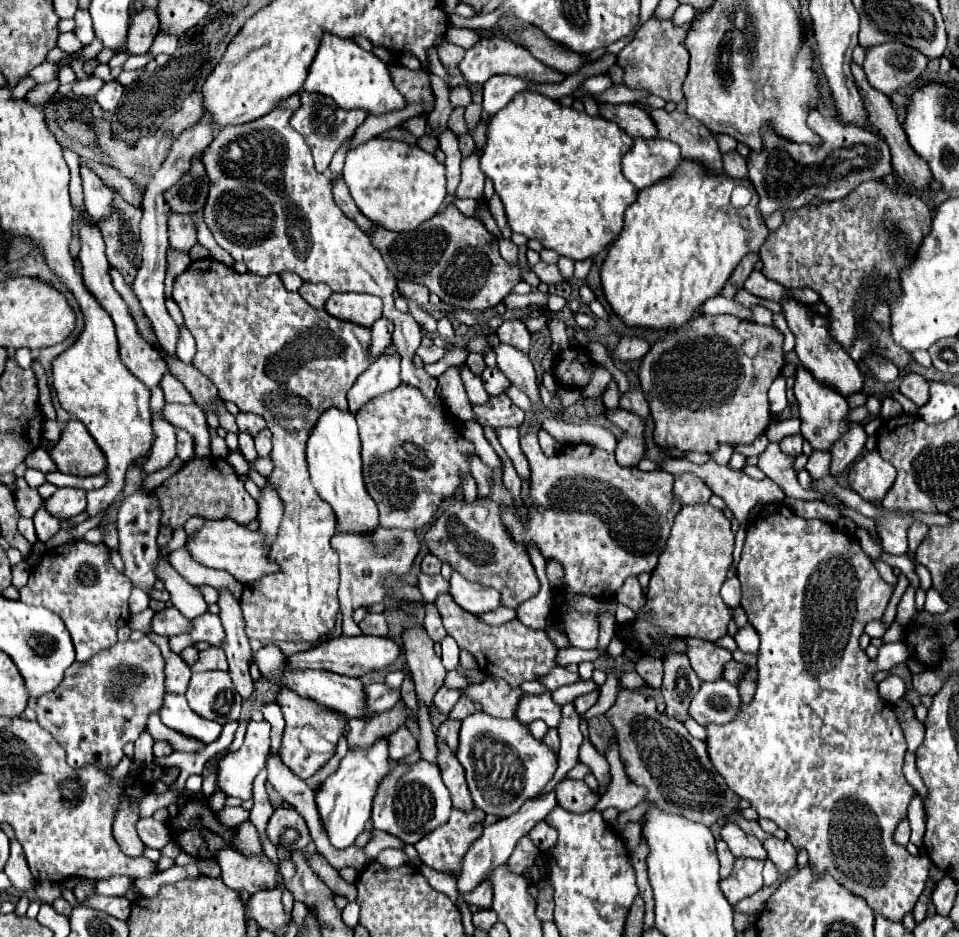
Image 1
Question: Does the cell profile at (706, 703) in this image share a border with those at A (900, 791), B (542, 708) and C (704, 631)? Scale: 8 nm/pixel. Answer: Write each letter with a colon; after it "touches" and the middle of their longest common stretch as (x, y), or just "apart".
A: touches (726, 722)
B: apart
C: apart

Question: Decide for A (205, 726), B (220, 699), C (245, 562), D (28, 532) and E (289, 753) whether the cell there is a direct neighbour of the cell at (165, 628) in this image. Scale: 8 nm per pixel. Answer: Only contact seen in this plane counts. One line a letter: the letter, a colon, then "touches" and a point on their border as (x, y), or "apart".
A: apart
B: apart
C: apart
D: apart
E: apart

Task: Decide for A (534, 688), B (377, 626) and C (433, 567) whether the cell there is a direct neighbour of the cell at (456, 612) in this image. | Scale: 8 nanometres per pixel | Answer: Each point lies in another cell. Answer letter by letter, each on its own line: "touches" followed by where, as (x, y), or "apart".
A: touches (529, 680)
B: apart
C: apart

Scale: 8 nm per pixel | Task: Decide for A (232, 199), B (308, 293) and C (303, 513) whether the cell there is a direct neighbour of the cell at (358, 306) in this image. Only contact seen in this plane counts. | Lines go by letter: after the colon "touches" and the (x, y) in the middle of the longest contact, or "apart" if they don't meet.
A: touches (365, 293)
B: touches (327, 300)
C: touches (345, 320)

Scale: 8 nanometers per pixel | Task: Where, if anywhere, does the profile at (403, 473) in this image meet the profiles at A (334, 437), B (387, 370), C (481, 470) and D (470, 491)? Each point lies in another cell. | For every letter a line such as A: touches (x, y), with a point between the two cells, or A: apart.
A: touches (362, 473)
B: touches (378, 395)
C: touches (467, 462)
D: touches (461, 479)

